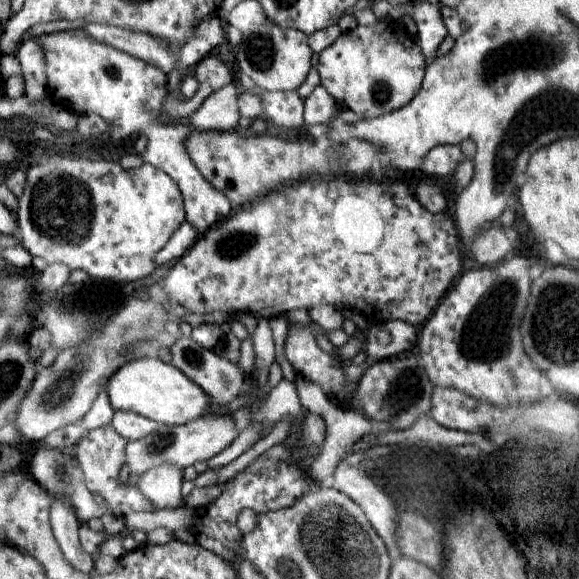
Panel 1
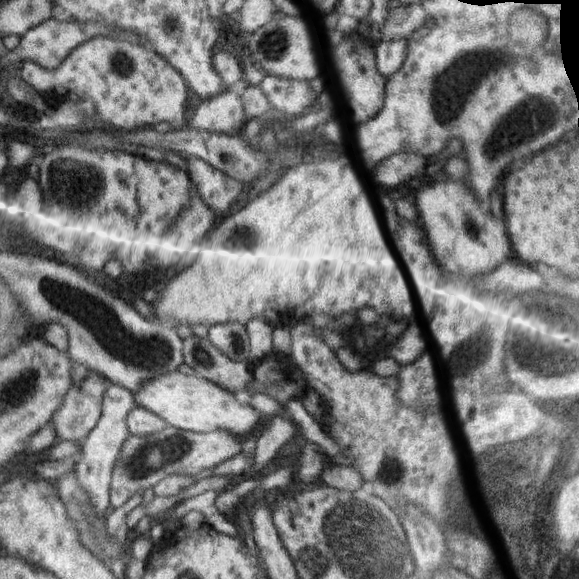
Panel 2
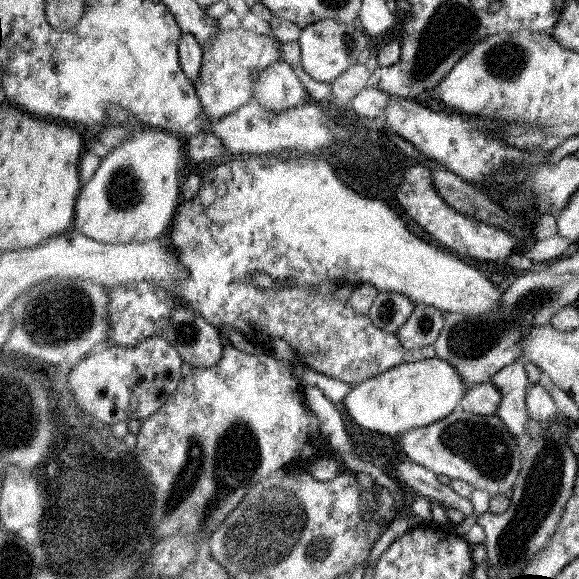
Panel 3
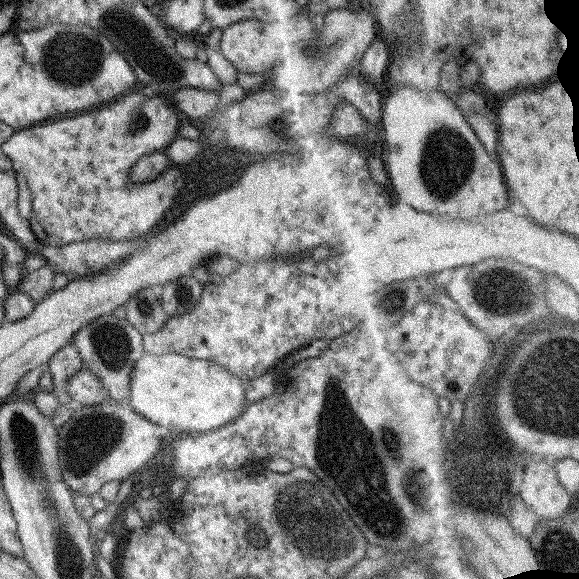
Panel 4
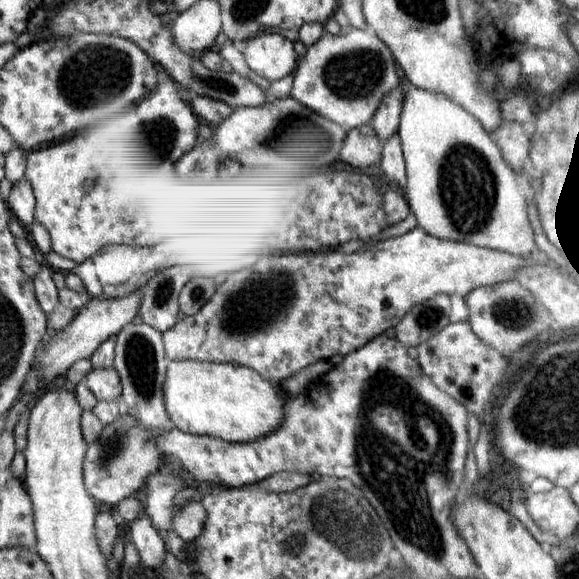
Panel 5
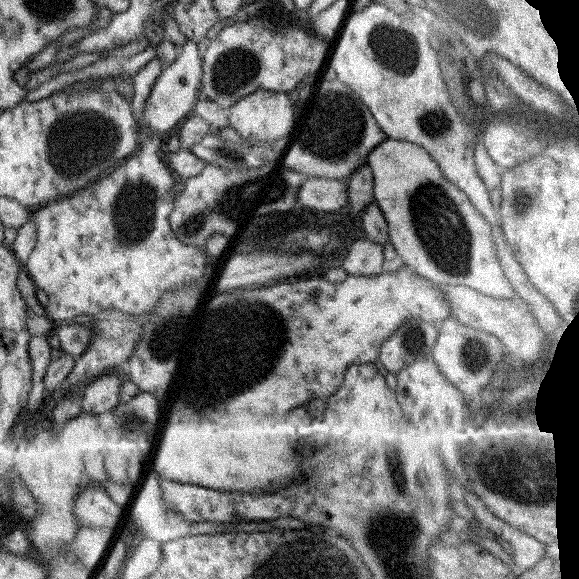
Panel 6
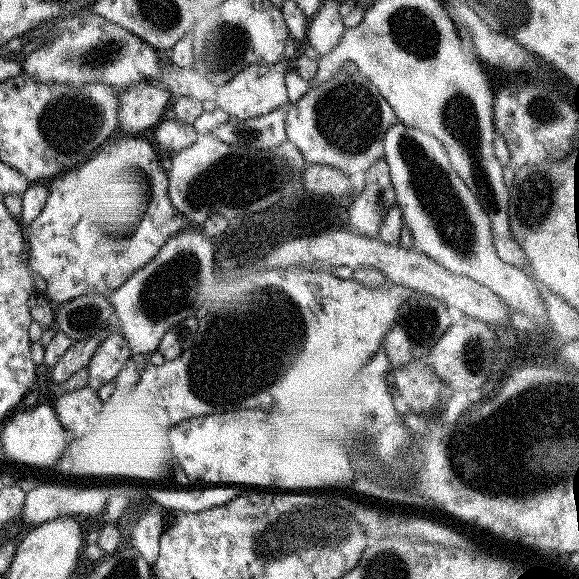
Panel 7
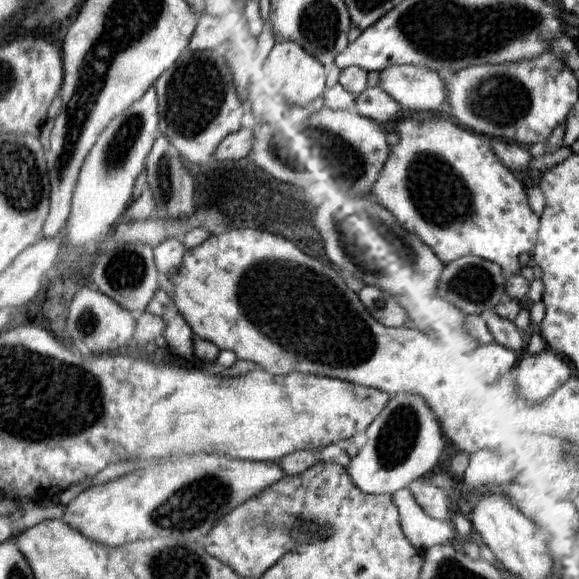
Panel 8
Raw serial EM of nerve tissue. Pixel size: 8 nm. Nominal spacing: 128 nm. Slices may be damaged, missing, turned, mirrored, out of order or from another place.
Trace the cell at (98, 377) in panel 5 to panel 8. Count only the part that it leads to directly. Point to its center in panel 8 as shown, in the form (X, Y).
(489, 363)

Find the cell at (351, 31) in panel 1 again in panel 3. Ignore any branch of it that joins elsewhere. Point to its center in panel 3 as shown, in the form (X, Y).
(229, 61)

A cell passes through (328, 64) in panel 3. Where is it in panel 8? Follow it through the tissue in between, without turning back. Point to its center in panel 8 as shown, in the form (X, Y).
(301, 79)

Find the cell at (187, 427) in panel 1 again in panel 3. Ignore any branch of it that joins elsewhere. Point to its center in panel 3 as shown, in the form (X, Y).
(477, 450)

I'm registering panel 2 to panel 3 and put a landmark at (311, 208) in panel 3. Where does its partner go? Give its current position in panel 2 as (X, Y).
(312, 215)

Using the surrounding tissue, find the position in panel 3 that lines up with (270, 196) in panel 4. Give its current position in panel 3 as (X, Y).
(306, 203)

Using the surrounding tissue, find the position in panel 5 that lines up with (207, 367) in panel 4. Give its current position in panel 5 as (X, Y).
(224, 370)

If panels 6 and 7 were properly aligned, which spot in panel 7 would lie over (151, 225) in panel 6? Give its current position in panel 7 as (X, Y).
(148, 202)

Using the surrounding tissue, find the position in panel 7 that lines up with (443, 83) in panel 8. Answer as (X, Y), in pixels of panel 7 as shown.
(106, 113)

